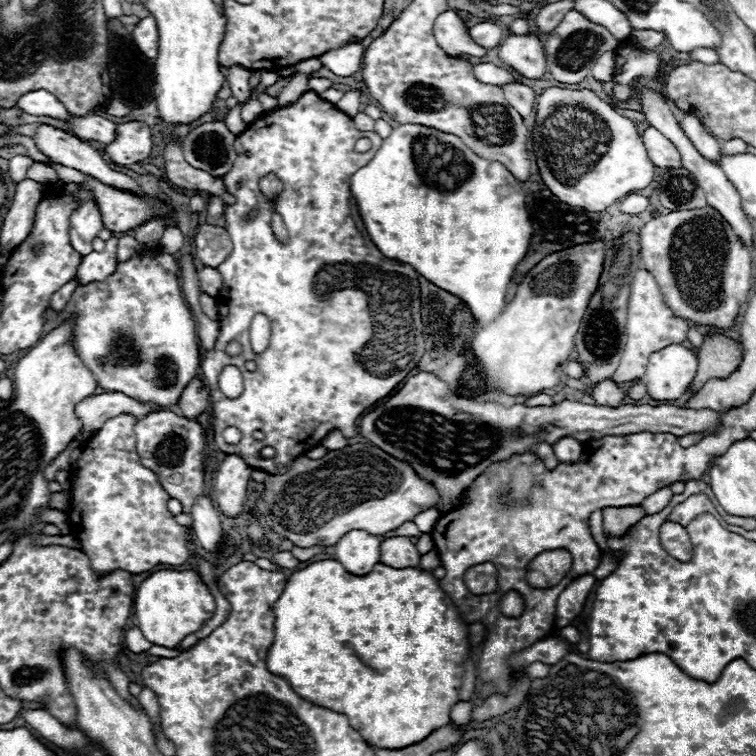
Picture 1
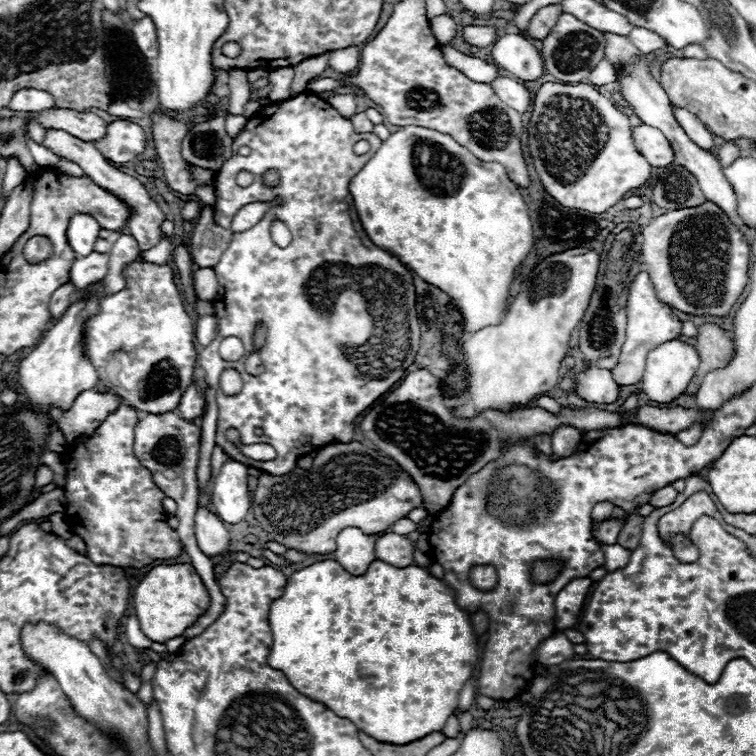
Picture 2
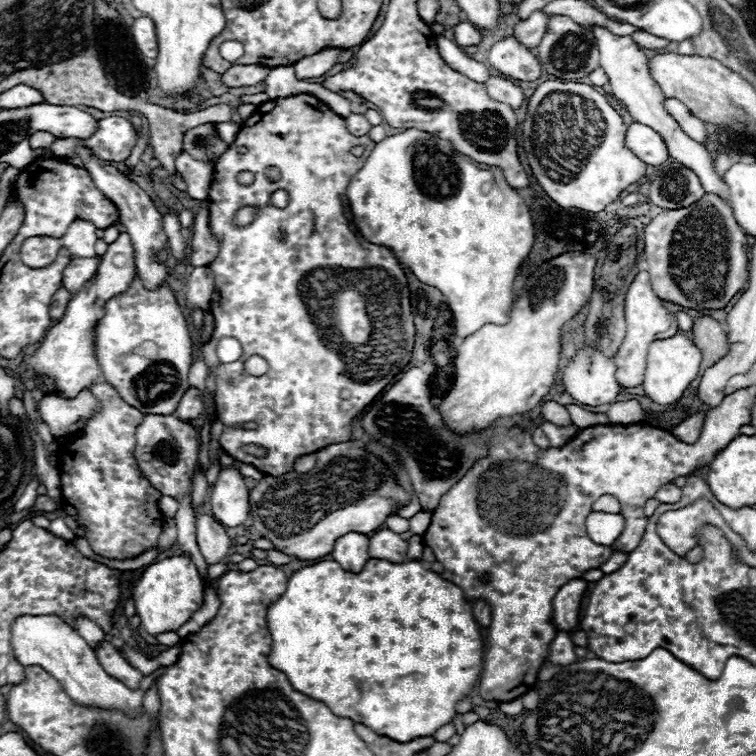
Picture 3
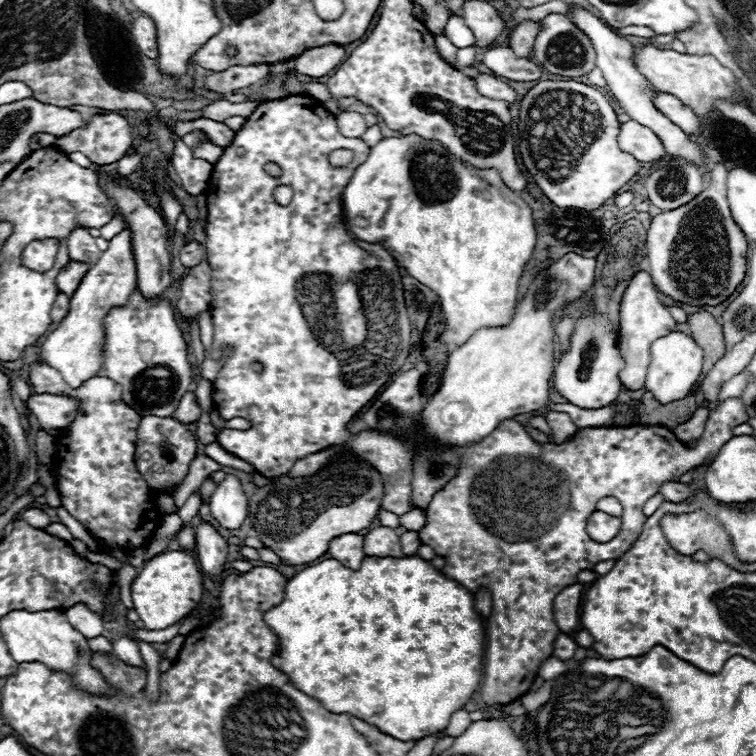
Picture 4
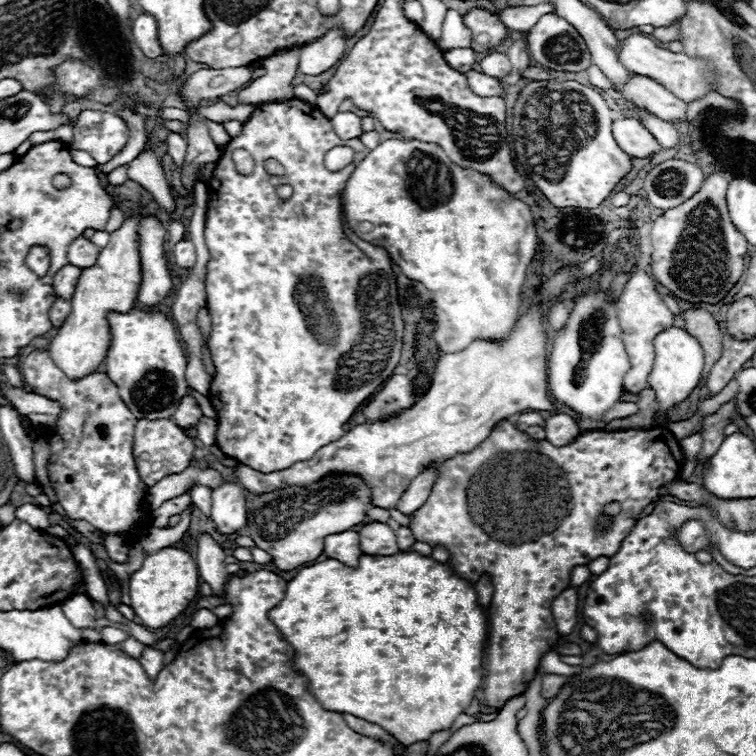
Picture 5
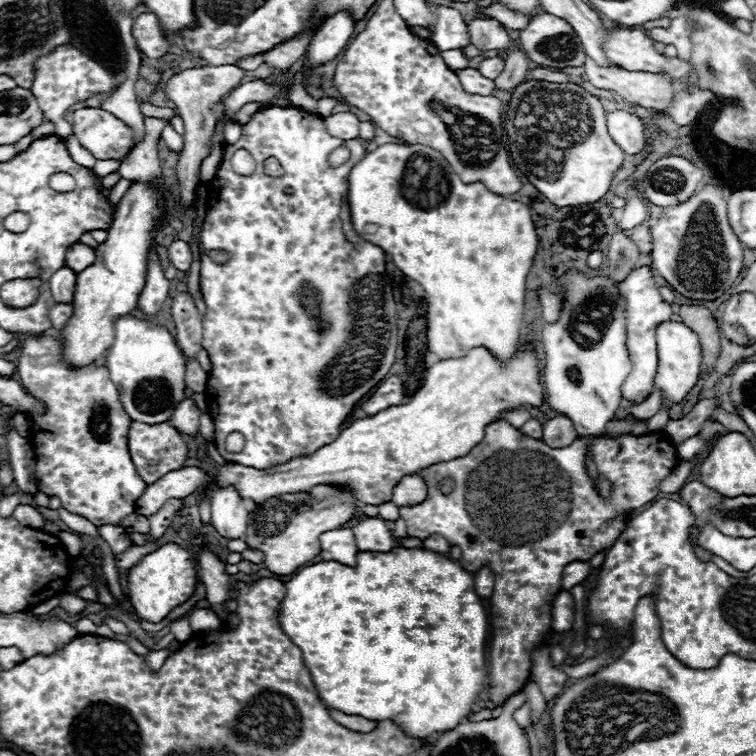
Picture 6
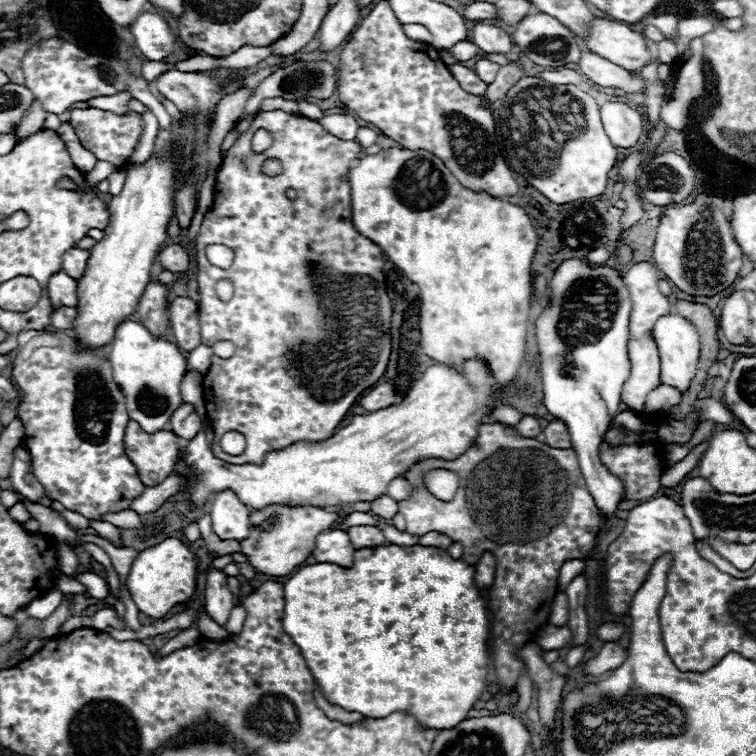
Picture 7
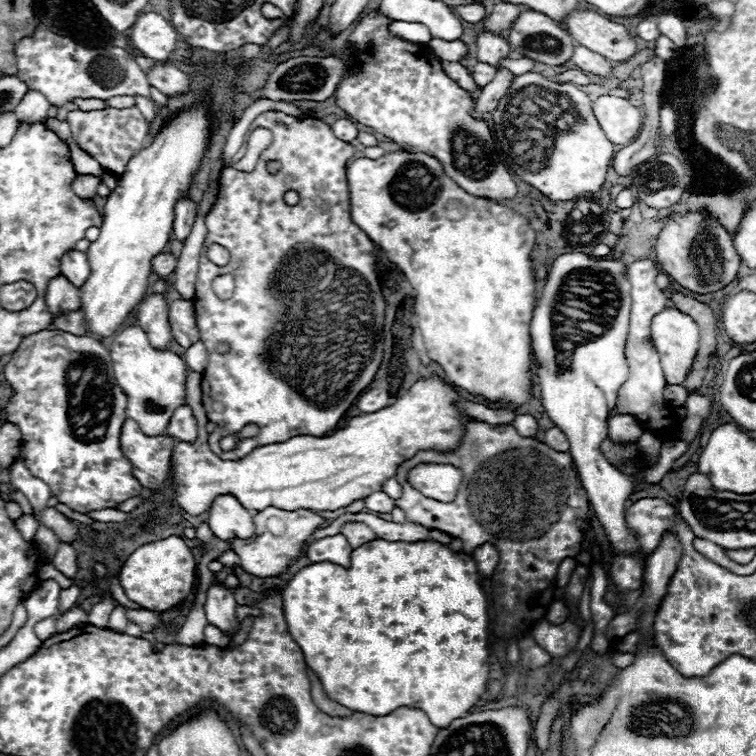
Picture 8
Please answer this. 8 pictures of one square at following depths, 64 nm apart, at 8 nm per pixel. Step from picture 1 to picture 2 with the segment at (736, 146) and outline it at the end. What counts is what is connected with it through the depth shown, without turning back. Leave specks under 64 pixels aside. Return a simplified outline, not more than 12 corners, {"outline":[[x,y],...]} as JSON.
{"outline":[[724,142],[718,148],[722,168],[740,154],[738,144]]}

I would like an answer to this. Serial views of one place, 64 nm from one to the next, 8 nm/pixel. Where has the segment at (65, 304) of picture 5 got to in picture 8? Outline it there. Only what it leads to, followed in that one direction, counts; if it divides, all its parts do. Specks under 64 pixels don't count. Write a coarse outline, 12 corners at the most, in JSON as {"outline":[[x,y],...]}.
{"outline":[[84,312],[60,314],[52,326],[74,336],[86,334]]}

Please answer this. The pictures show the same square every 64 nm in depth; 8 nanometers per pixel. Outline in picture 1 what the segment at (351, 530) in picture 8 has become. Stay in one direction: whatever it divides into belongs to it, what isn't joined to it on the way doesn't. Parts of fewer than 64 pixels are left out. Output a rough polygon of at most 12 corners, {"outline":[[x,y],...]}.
{"outline":[[410,538],[380,544],[380,562],[418,568],[420,552]]}

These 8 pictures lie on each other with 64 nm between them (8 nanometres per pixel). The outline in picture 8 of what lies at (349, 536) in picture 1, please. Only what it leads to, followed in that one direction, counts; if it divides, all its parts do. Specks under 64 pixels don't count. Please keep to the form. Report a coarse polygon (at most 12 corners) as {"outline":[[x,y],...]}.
{"outline":[[344,534],[312,542],[306,556],[312,562],[328,560],[350,566],[352,546]]}

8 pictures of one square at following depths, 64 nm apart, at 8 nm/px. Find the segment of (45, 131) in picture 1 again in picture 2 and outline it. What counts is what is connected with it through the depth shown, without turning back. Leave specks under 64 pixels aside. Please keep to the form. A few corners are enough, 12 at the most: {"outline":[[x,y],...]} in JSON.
{"outline":[[46,130],[42,146],[70,160],[134,210],[128,230],[150,250],[164,214],[136,178],[92,142]]}

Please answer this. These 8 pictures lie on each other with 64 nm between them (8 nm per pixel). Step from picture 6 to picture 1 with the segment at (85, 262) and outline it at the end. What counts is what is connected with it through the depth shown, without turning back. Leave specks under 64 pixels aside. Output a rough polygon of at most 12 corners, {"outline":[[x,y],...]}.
{"outline":[[80,184],[64,192],[80,198],[70,214],[68,234],[76,252],[92,252],[104,228],[98,204]]}

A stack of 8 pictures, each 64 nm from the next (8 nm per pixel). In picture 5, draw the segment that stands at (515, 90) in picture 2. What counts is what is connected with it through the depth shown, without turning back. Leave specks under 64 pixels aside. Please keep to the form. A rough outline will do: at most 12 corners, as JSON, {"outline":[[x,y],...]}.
{"outline":[[470,70],[472,92],[478,96],[506,96],[498,78]]}

